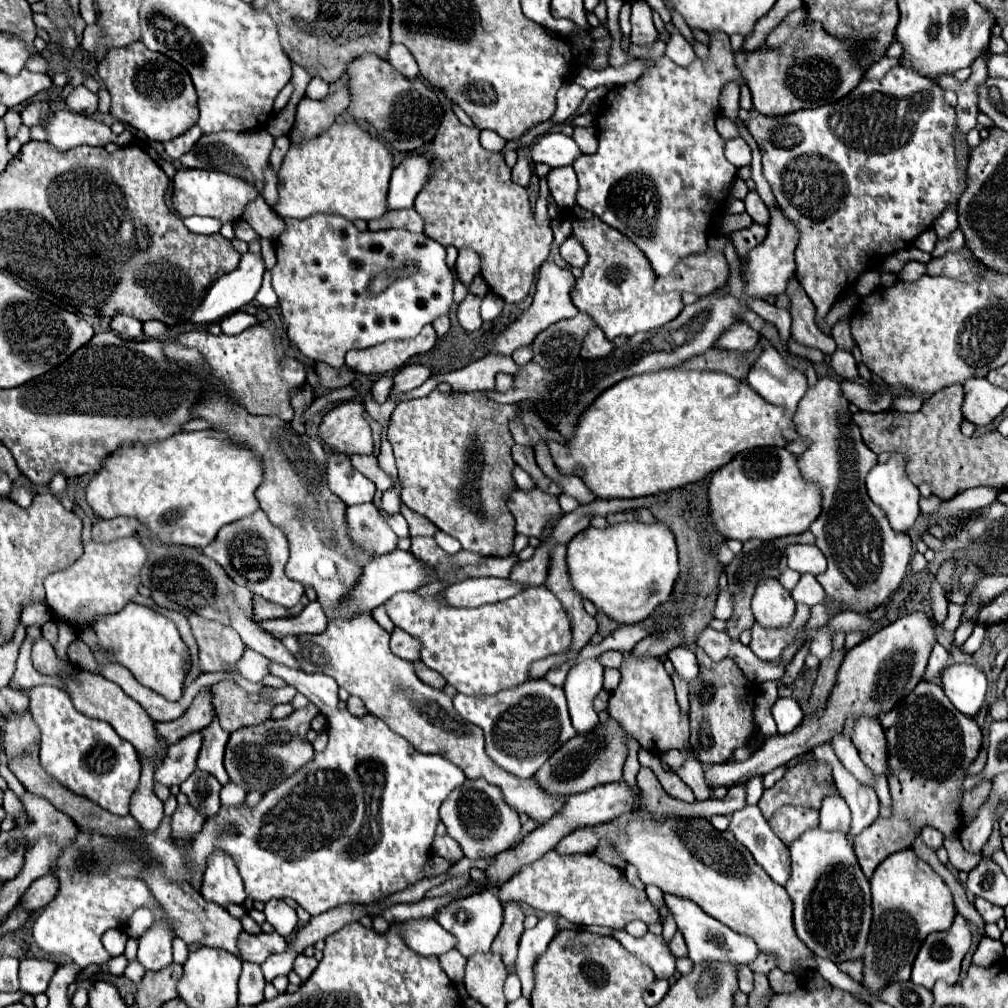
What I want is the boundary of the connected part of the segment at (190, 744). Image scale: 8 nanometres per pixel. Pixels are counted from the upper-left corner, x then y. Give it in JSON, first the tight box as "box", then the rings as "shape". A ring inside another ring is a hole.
{"box":[155,730,203,786],"shape":[[[203,730],[189,734],[183,740],[171,744],[163,764],[155,772],[155,780],[165,786],[185,782],[187,776],[195,770],[195,760],[201,744],[203,744]]]}

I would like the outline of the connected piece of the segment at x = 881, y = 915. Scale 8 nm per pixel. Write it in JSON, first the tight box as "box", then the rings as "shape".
{"box":[861,848,957,996],"shape":[[[909,848],[895,852],[879,864],[871,876],[873,894],[873,922],[863,954],[863,982],[861,986],[871,996],[881,996],[883,988],[909,980],[913,960],[931,932],[947,930],[957,914],[953,894],[943,878],[931,866],[915,856]]]}

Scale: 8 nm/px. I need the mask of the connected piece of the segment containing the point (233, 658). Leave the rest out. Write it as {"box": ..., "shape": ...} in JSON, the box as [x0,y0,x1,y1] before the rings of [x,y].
{"box":[189,616,245,673],"shape":[[[189,616],[189,624],[199,644],[201,673],[227,672],[233,664],[241,660],[245,644],[231,626],[201,616]]]}

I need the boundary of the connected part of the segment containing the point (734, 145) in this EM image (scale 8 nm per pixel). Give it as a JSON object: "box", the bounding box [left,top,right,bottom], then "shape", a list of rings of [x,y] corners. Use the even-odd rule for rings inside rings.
{"box":[725,138,751,168],"shape":[[[731,138],[725,144],[725,158],[737,168],[749,166],[751,164],[751,148],[743,138]]]}

